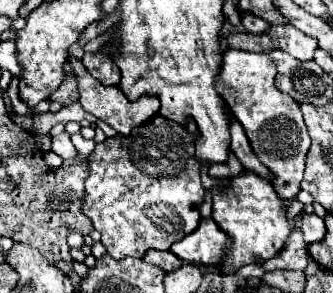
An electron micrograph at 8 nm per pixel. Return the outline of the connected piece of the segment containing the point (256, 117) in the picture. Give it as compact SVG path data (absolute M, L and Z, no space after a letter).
M225 49L217 89L221 97L227 101L235 119L243 125L255 155L275 175L273 187L277 195L281 199L293 199L299 193L299 183L303 179L305 169L305 155L309 151L311 139L307 135L299 103L291 99L291 95L277 89L275 77L277 77L277 65L275 61L271 61L271 57L267 57L267 53Z

